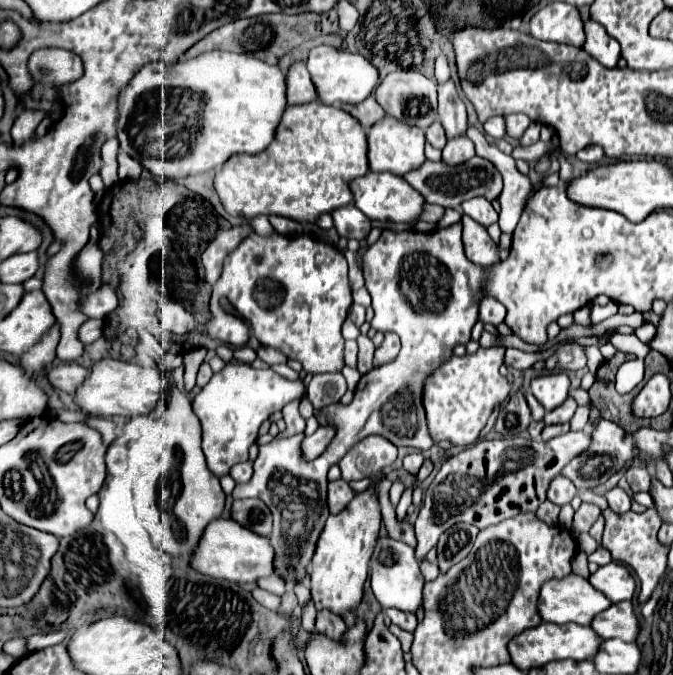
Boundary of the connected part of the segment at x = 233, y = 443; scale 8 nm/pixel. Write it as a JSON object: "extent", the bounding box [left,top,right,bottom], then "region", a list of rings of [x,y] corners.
{"extent":[192,363,306,477],"region":[[[228,363],[216,373],[206,387],[194,397],[192,409],[202,423],[202,451],[216,477],[228,475],[230,467],[248,461],[248,447],[258,439],[260,425],[294,399],[302,399],[306,387],[302,379],[290,381],[272,369],[254,369],[246,363]]]}

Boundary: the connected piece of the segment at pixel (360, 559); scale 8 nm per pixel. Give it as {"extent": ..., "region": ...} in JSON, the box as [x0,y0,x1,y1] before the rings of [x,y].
{"extent":[310,487,382,617],"region":[[[376,487],[358,493],[346,505],[346,509],[328,517],[324,531],[318,539],[318,547],[310,569],[310,595],[316,611],[330,609],[332,613],[342,617],[360,605],[362,587],[364,581],[368,579],[370,555],[374,551],[380,533],[380,521],[382,521],[376,493],[378,493]]]}

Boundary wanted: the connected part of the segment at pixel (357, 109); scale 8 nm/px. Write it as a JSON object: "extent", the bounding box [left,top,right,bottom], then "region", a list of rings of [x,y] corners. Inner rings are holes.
{"extent":[342,95,386,131],"region":[[[370,95],[368,101],[362,101],[362,103],[358,103],[358,105],[342,105],[342,109],[344,109],[346,113],[350,113],[352,117],[356,117],[358,123],[364,125],[366,131],[368,131],[376,121],[380,121],[380,119],[386,115],[384,109],[376,103],[374,95]]]}

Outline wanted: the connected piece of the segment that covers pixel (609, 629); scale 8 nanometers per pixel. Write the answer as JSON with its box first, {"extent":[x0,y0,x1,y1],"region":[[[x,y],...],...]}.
{"extent":[590,601,638,641],"region":[[[620,601],[616,605],[610,605],[610,609],[604,609],[594,617],[590,627],[594,633],[602,639],[622,639],[622,641],[634,641],[638,635],[638,617],[634,611],[634,605],[630,601]]]}

